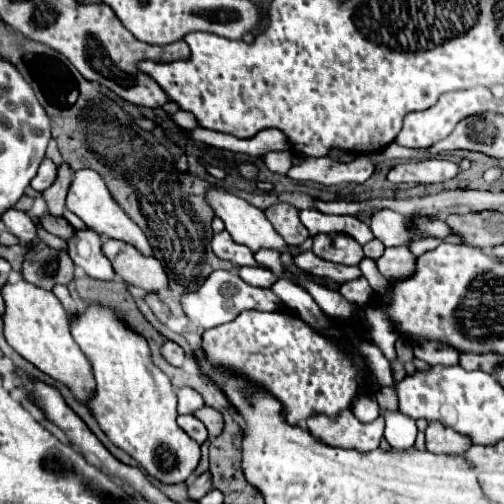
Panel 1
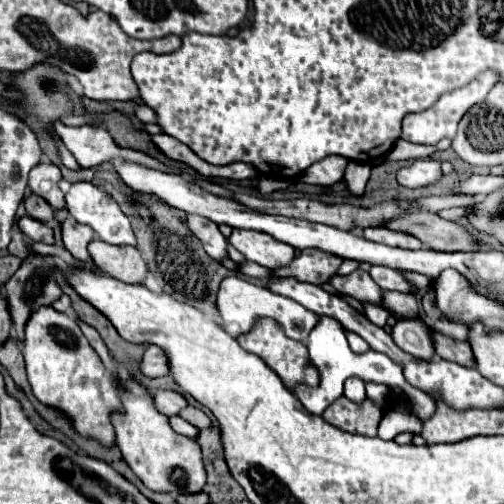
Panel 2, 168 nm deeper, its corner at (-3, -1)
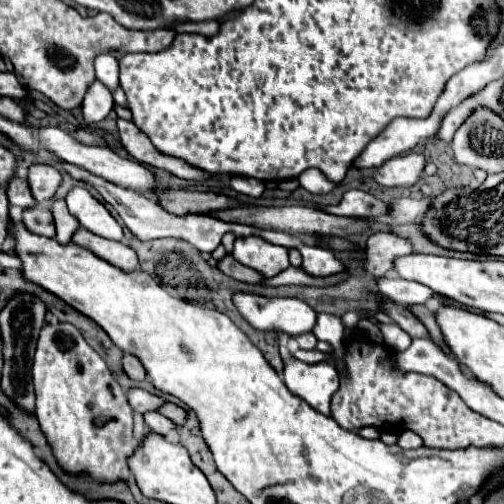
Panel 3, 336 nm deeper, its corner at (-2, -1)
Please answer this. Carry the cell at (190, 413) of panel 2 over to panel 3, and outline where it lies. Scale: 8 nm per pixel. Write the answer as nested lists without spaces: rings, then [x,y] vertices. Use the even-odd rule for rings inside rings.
[[[167,403],[165,407],[161,407],[161,411],[159,411],[161,415],[167,415],[173,423],[177,423],[177,425],[181,425],[181,423],[185,423],[185,419],[189,417],[187,415],[187,411],[183,409],[183,407],[179,407],[179,405],[173,405],[173,403]]]

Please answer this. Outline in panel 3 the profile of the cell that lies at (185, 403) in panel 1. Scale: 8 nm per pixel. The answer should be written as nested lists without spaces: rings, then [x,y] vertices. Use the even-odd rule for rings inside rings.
[[[129,389],[127,393],[127,399],[129,399],[129,405],[139,411],[139,413],[147,413],[147,411],[159,411],[167,401],[159,395],[153,395],[149,391],[143,391],[143,389]]]

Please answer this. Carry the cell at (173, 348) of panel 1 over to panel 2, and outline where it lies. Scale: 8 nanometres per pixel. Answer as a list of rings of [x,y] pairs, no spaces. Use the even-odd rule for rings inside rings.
[[[148,345],[144,349],[142,361],[140,361],[140,371],[146,377],[162,377],[168,375],[168,363],[166,363],[166,355],[160,347],[156,345]]]

